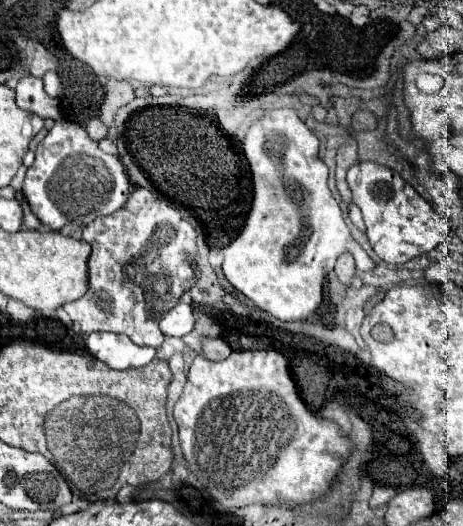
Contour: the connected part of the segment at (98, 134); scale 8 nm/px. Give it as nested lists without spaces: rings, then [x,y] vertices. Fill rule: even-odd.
[[[93,116],[87,124],[89,124],[89,130],[87,130],[87,132],[89,132],[91,138],[95,138],[95,140],[107,138],[107,130],[109,130],[109,128],[107,128],[107,124],[103,124],[103,122],[99,120],[99,116]]]

